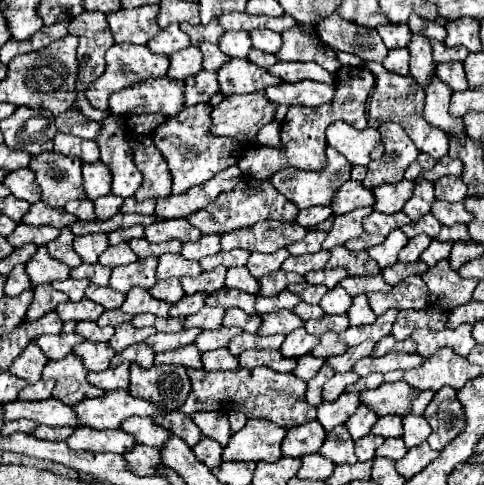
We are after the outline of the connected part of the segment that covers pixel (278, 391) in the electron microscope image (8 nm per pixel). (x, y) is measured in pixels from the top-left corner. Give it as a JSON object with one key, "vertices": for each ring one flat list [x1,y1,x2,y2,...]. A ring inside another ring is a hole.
{"vertices":[[252,368,252,370,230,370,230,372,208,372,208,370,188,370,192,380,192,392,182,404,182,412,192,416,194,412,218,411,228,415,229,411,240,411,248,418,270,420,282,428,294,428,316,418,316,408,306,402,304,380,294,374,282,374,272,368]]}

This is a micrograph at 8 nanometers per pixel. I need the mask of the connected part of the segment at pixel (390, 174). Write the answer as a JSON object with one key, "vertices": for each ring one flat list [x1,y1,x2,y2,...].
{"vertices":[[382,122,378,132,384,136,384,144,388,144,388,152,380,160,370,162,368,174,362,184,372,190,382,184,396,184,404,178,406,168,416,160,420,154,410,136,394,122]]}

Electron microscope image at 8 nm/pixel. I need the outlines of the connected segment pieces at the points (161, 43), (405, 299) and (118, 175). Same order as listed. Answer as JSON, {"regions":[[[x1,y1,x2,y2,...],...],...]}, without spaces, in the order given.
{"regions":[[[170,24,168,28,164,28,156,36,152,36,148,40,148,46,156,54,170,56,170,54,174,54,174,52,178,52,182,48,188,48,190,40,188,40,188,34,184,34,178,24]],[[408,276,406,280,398,282,388,294,370,292,368,302,376,316,384,314,388,308,424,310,428,308,428,288,420,276]],[[110,116,102,122,102,136,96,140,100,148,100,160,112,172,112,194,120,198,134,196,142,184,140,170,132,164,132,148,126,140,126,120,122,116]]]}

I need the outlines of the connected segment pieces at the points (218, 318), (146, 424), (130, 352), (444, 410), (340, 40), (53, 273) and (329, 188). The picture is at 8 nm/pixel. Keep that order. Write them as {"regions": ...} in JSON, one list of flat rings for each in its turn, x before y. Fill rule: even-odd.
{"regions":[[[204,306,200,312,192,314,186,318,184,328,202,328,202,330,214,330,222,326,222,318,224,318,224,308,220,306]],[[132,416,124,420,124,424,120,424,120,430,132,434,138,444,158,446,158,448,162,448,164,440,170,436,170,432,154,424,152,418,140,418,140,416]],[[136,342,136,344,124,348,122,352,114,354,114,358,110,360,110,366,122,364,122,362,130,362,130,364,136,362,142,368,150,368,152,366,152,360,154,360,154,350,146,342]],[[440,388,432,402,428,404,424,418,432,426,432,434,428,436,428,444,434,450,442,450,446,444,450,444,458,434,466,428,466,416,464,408,456,398,454,388]],[[338,14,324,18,316,30,320,40,326,42,328,46,334,46,336,50,342,52,356,54,366,62,370,60,382,62,388,56,388,48,384,46,376,28,358,26,350,20,340,18]],[[38,246,36,254,32,256,32,260,26,262,32,286,36,284,44,284,44,282,56,282,56,280,66,280,70,276,70,268,62,262,58,262,56,258,52,258,48,254,46,246]],[[328,148,326,154,328,166,324,172,300,172,298,168,282,168,270,178,270,182,298,208,330,206,340,186,350,180,352,164,334,148]]]}

